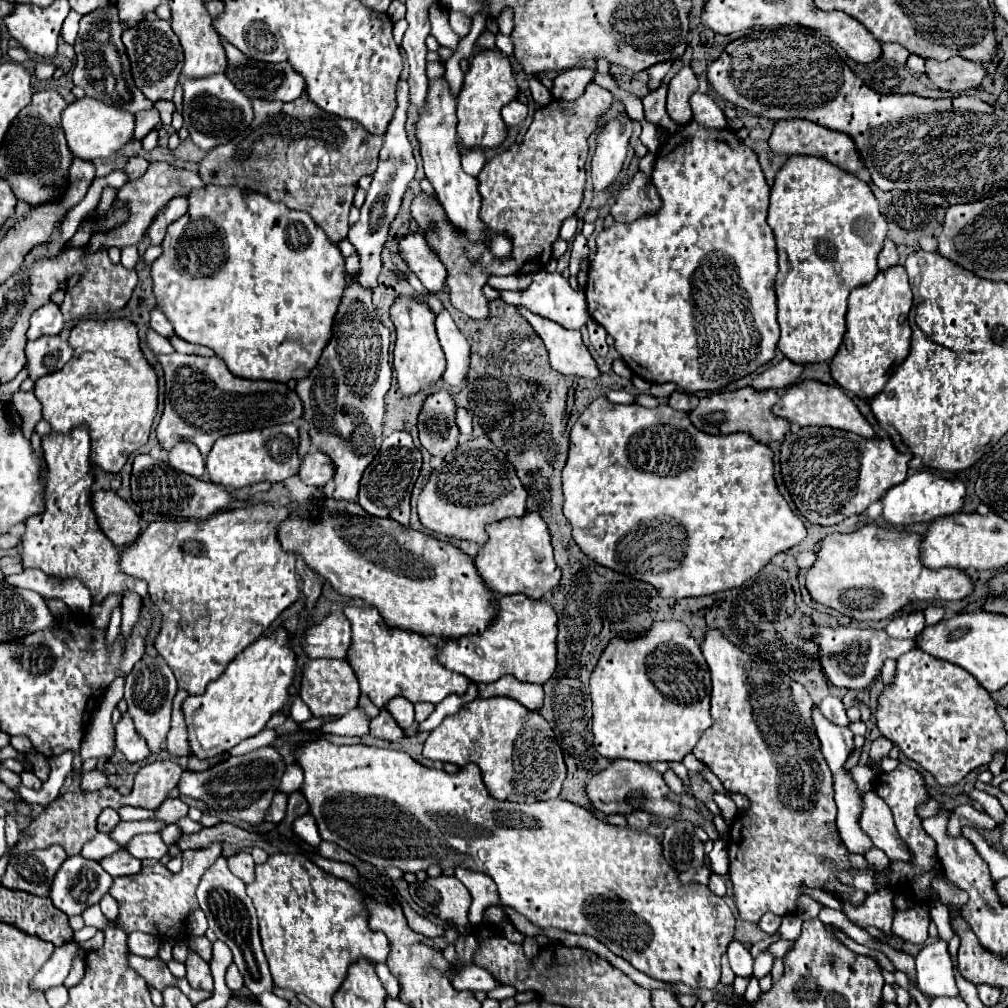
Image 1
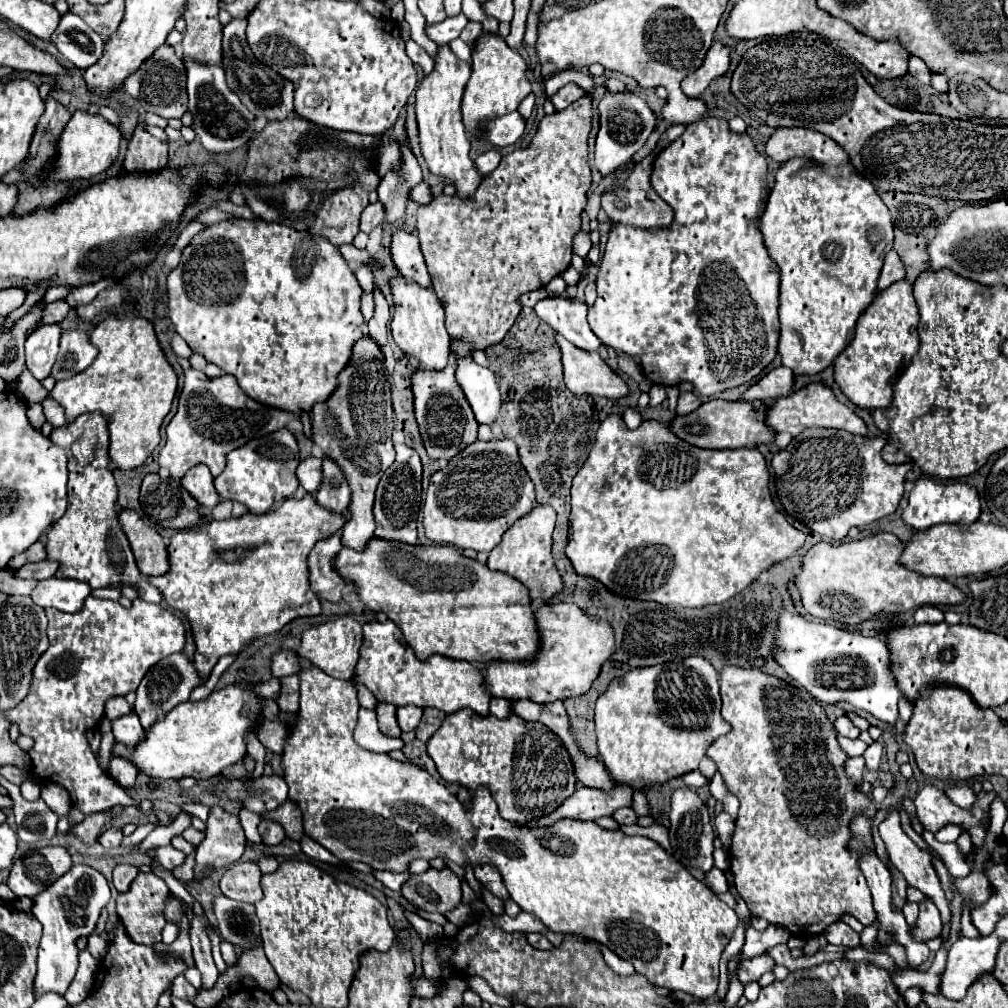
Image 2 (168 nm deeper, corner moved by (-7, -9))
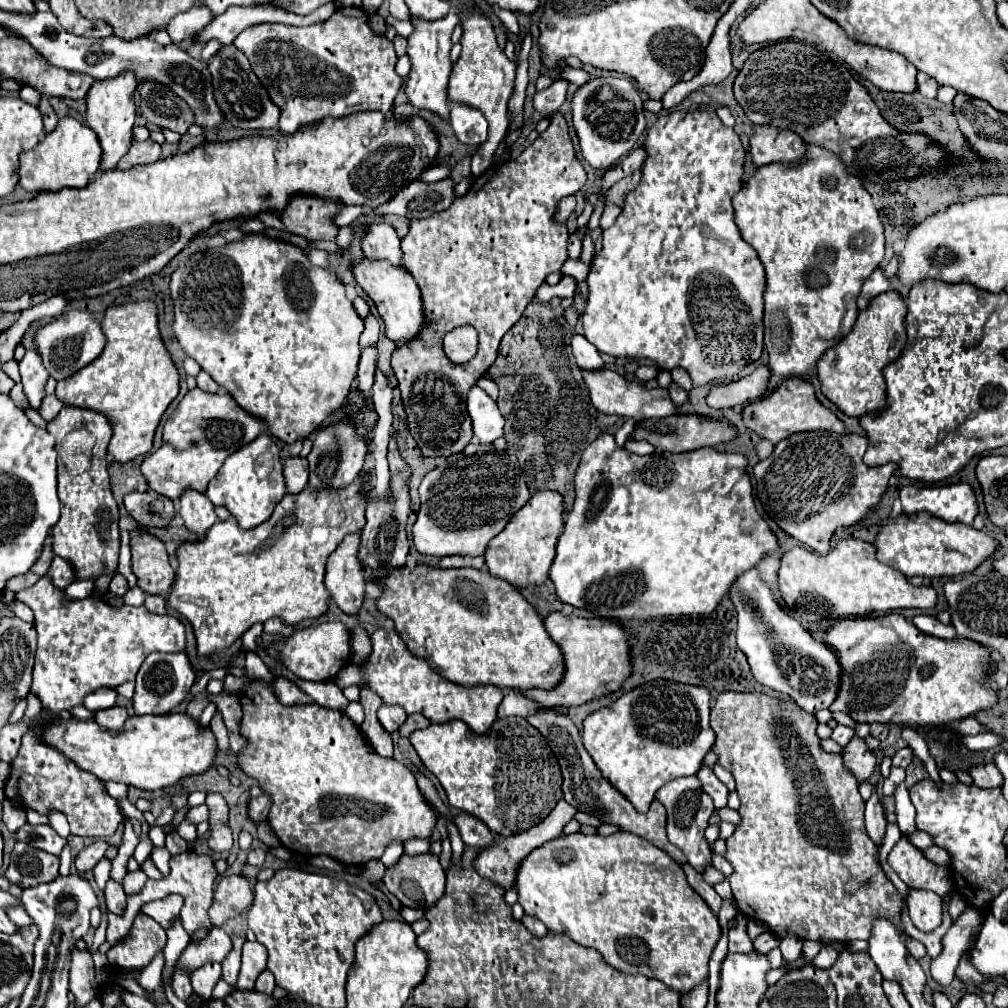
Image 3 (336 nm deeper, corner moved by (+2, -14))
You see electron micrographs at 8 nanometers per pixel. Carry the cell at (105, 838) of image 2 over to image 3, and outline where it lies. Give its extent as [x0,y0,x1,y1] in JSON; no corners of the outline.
[74,840,108,874]

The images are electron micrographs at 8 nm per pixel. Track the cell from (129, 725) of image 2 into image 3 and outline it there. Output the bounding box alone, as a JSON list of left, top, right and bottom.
[94,706,128,730]

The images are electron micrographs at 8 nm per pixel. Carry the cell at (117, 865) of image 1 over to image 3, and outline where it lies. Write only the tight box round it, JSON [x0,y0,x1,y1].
[104,880,126,916]

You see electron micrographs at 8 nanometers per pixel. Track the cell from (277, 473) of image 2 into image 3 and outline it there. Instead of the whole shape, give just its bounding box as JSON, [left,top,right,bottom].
[206,434,286,530]

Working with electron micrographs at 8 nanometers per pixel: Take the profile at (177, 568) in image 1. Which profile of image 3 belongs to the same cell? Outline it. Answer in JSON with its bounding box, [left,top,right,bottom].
[168,474,372,656]

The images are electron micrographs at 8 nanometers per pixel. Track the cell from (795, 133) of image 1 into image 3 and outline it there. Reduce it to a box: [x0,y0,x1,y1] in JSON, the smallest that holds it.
[750,126,806,166]

